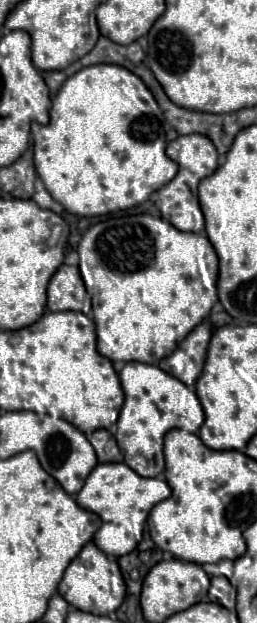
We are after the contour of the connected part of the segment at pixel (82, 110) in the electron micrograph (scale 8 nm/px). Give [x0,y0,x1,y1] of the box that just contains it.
[31,65,178,217]

